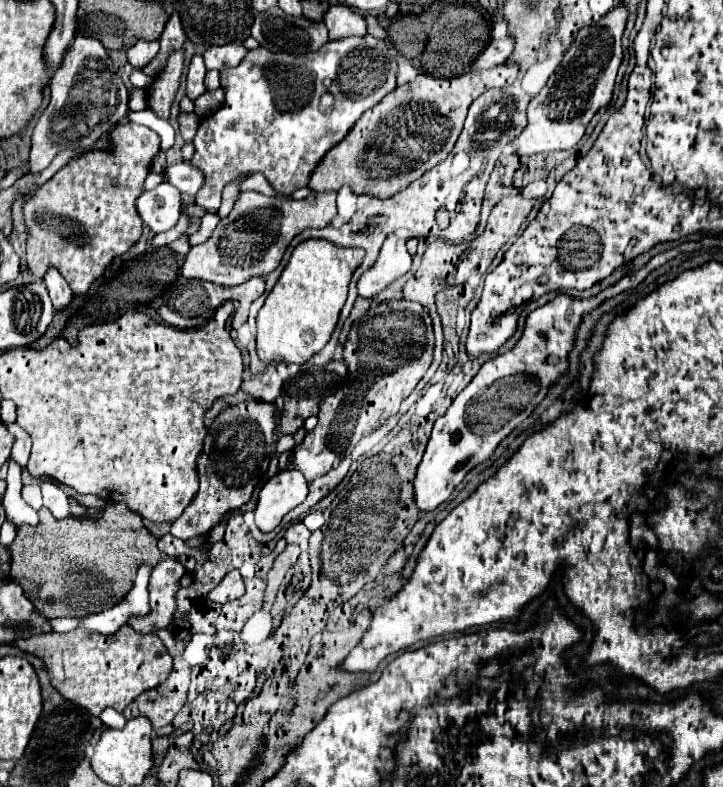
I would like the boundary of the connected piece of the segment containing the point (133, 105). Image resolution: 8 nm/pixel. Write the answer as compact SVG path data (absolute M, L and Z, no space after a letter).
M135 88L132 91L128 106L132 111L141 111L147 109L146 92L142 89Z

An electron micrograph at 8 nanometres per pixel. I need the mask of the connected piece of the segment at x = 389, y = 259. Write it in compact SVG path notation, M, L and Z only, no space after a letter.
M390 233L380 249L380 257L374 267L362 273L358 281L360 297L376 297L382 289L386 289L392 281L406 275L412 267L412 255L406 249L406 239Z

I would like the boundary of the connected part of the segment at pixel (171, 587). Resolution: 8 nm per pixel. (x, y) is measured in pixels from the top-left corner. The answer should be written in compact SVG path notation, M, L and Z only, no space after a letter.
M166 557L162 559L150 575L150 605L152 613L144 617L134 617L128 621L128 625L140 633L152 633L162 627L168 627L174 617L174 593L180 589L178 581L186 573L184 565L176 557Z

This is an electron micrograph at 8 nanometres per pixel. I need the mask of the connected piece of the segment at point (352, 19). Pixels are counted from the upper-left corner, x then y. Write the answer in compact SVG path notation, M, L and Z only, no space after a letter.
M334 5L326 11L324 15L324 23L328 27L330 39L338 41L338 39L346 39L346 37L364 37L368 35L366 31L366 21L362 15L354 13L350 7L344 5Z

